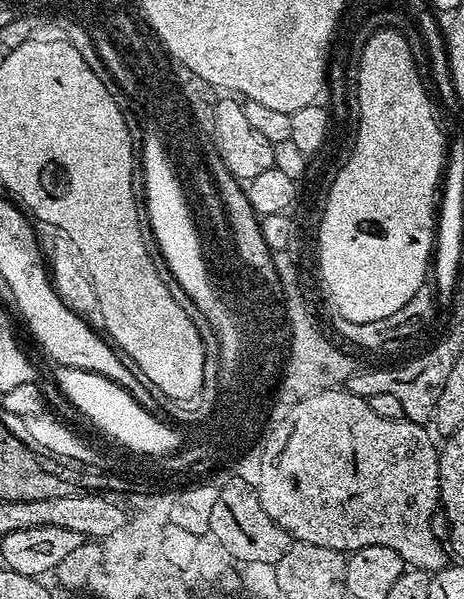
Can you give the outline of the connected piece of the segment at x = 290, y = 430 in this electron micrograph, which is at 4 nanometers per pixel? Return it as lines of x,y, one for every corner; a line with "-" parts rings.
335,387
325,389
316,395
312,395
303,401
295,401
289,406
290,409
278,421
278,426
265,434
261,442
262,462
258,465
258,481
256,488
258,498
268,511
268,515
273,519
285,533
289,533
294,541
312,543
316,547
332,547
336,551
344,554
351,554
360,547
392,547
396,555
400,555
403,566
412,569
423,569
425,573
431,575
439,569
446,568
448,564
448,549
436,535
433,534
432,519
435,512
440,509
440,467
438,466
439,446
434,446
434,441
430,438
429,428
426,425
417,425
408,420
397,421
396,419
384,419
381,415
376,415
372,411
369,400
365,397
352,395
345,387

